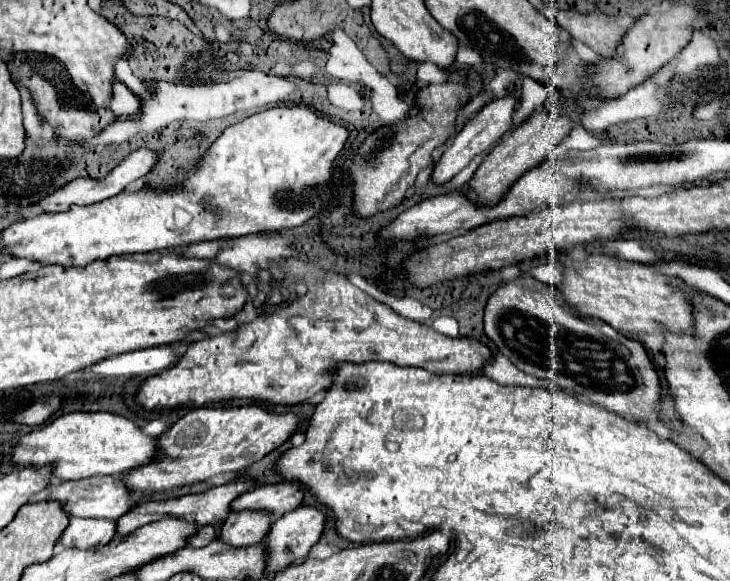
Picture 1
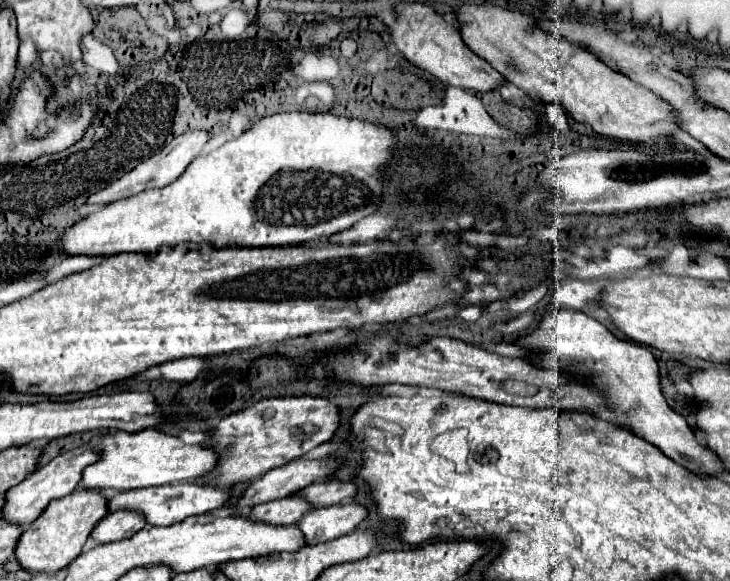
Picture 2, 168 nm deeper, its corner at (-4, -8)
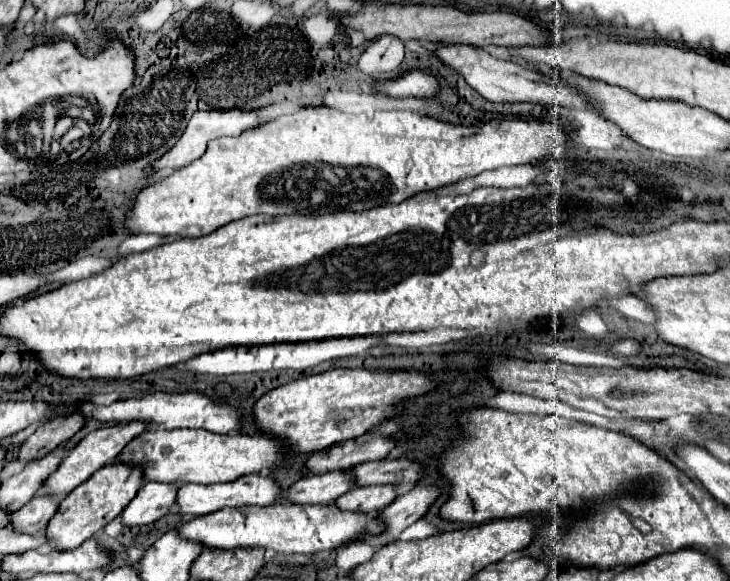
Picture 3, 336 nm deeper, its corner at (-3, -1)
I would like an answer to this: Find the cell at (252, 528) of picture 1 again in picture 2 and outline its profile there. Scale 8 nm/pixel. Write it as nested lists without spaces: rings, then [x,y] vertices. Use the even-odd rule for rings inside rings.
[[[287,496],[281,500],[273,500],[267,504],[259,504],[251,508],[249,520],[263,520],[265,524],[281,524],[281,526],[291,526],[297,524],[303,514],[311,510],[311,506],[301,500],[299,496]]]

